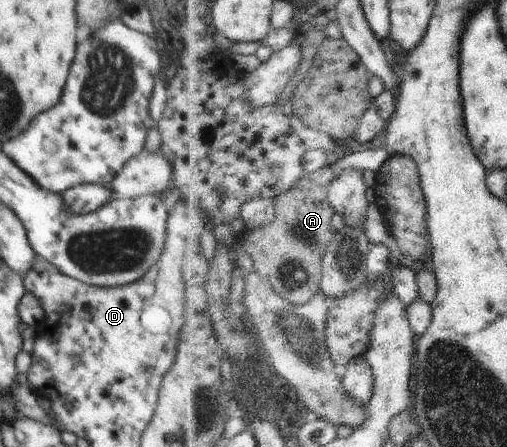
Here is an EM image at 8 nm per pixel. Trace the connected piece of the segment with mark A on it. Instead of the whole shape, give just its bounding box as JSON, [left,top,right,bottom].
[242,166,339,305]

